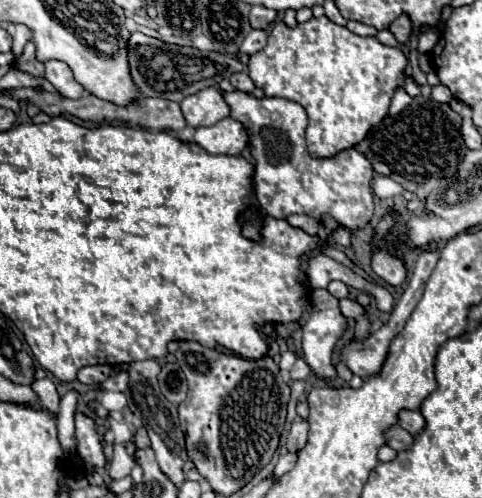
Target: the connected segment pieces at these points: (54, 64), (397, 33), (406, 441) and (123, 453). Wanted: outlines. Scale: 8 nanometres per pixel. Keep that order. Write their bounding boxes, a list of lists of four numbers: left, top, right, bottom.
[[45,60,83,98],[389,14,411,44],[387,426,415,452],[109,444,135,480]]

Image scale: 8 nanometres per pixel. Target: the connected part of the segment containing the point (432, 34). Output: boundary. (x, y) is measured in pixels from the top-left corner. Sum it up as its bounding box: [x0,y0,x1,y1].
[419,28,439,54]

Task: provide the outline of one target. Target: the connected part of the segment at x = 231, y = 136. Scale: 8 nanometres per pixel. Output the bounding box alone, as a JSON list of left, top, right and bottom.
[195,118,247,156]

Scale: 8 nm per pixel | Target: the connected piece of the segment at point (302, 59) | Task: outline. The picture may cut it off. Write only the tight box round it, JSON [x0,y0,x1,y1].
[249,16,407,158]

